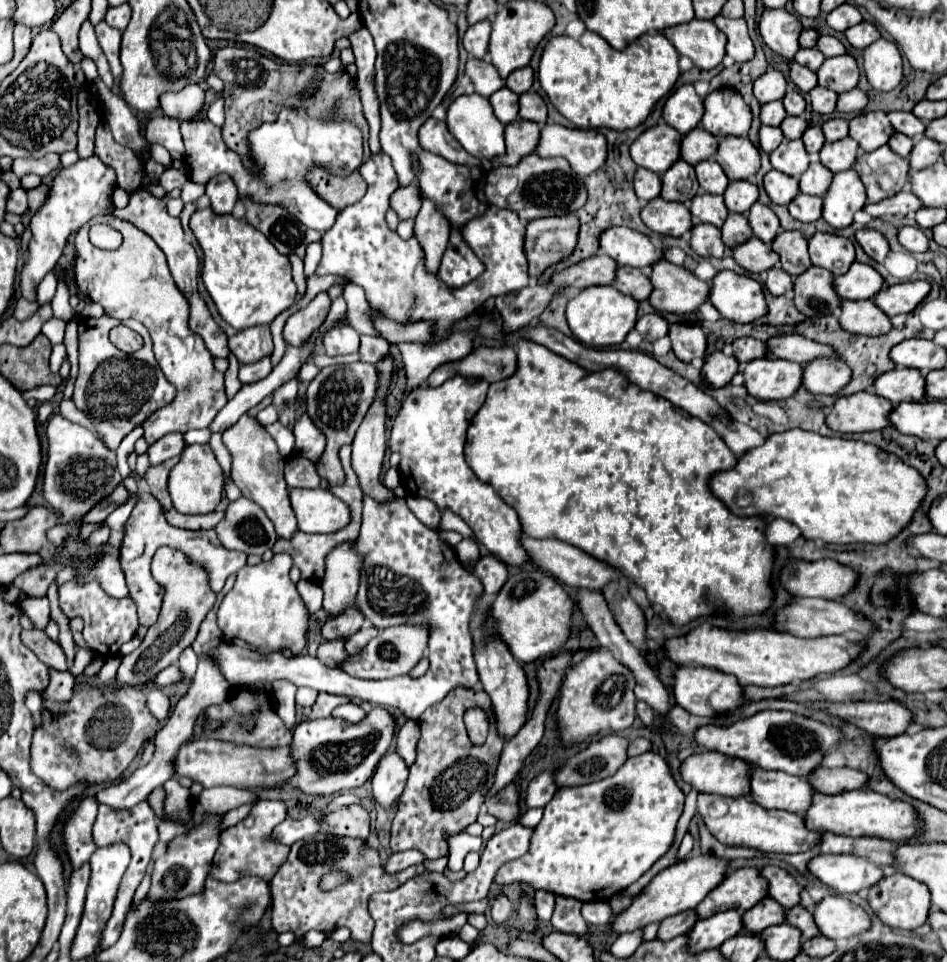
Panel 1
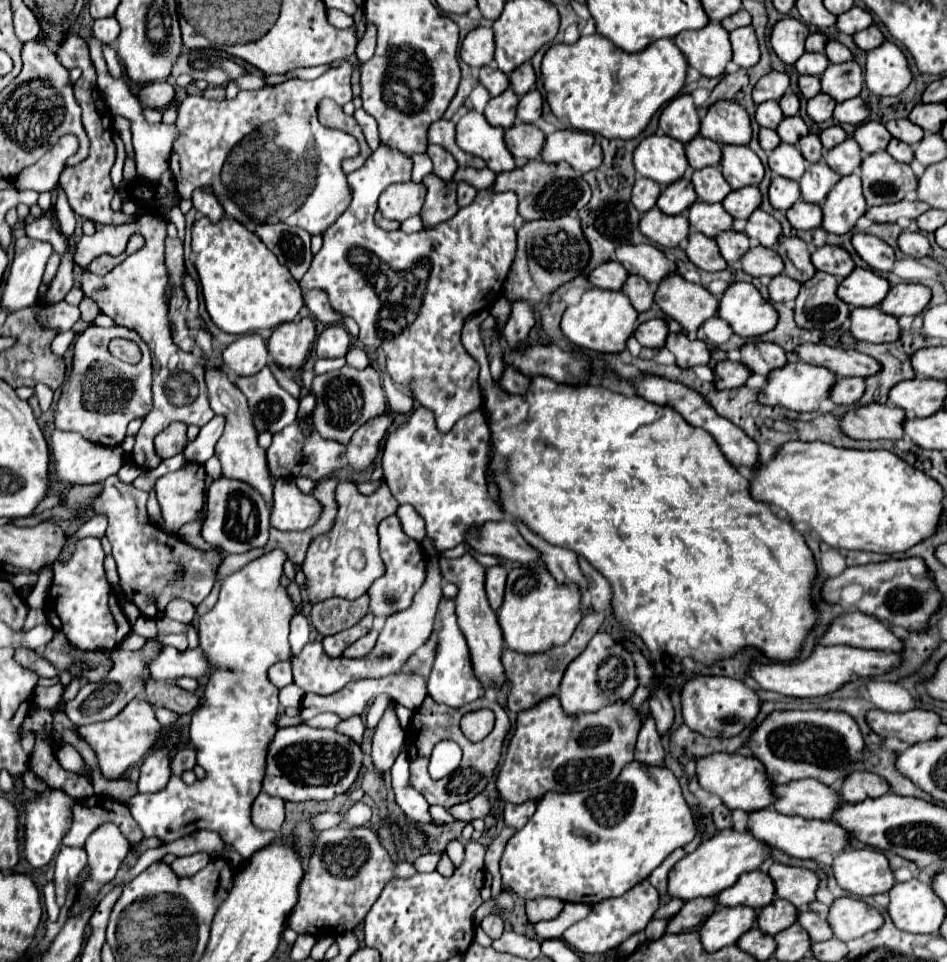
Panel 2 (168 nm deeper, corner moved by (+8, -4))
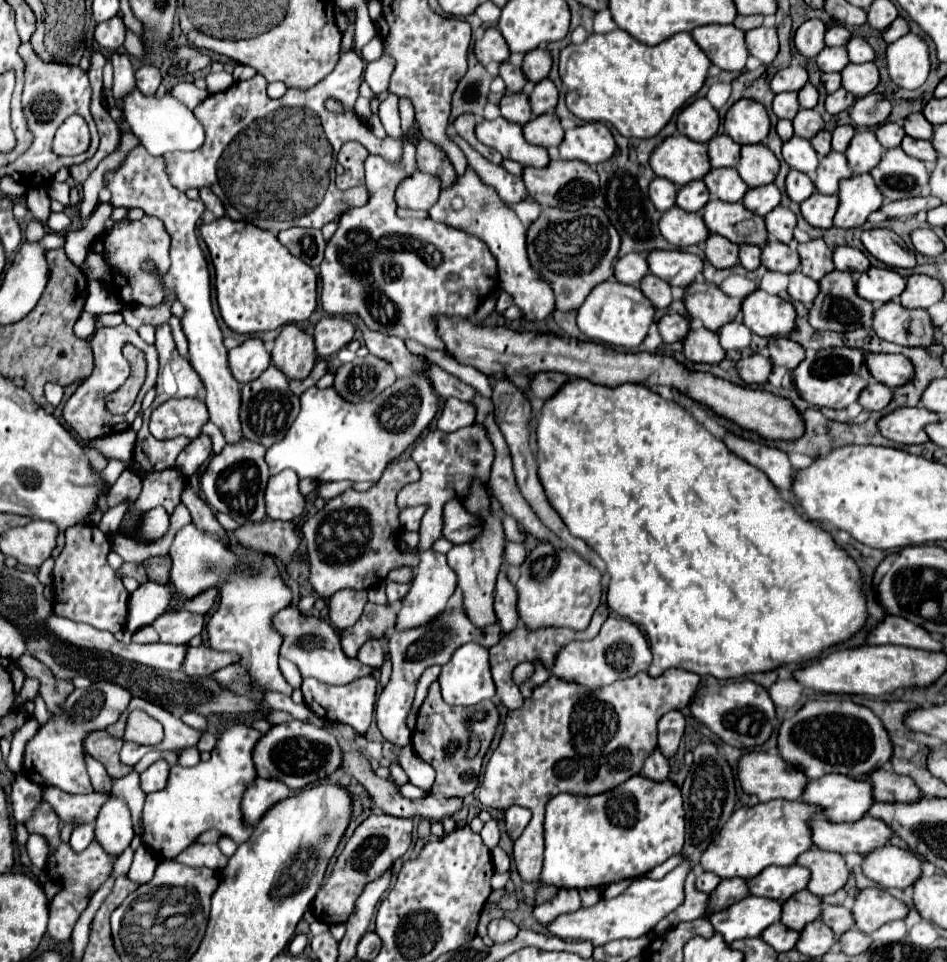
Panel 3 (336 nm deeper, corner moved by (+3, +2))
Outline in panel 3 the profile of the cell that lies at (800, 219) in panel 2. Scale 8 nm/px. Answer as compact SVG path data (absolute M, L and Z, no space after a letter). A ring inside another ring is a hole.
M815 192L801 204L805 220L817 228L831 228L835 210L837 210L837 196L825 196L819 192Z

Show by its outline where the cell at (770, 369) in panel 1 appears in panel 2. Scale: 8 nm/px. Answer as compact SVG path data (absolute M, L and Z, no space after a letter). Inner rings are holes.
M788 362L786 366L776 368L772 370L772 374L768 374L768 382L760 390L758 402L764 406L782 406L782 408L796 410L796 412L812 412L812 410L818 410L820 402L828 398L828 390L834 382L836 382L836 374L832 374L826 368L802 364L802 362L798 364Z

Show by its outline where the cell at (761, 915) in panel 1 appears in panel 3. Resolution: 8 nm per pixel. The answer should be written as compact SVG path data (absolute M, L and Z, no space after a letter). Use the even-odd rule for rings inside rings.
M801 890L783 904L781 922L791 930L801 932L809 922L819 920L821 904L823 904L823 898L813 896L809 890Z

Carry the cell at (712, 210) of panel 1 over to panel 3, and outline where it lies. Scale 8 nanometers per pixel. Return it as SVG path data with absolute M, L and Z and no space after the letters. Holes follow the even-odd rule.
M711 200L703 208L703 218L713 234L721 234L735 244L755 244L763 248L769 240L765 220L749 212L741 202L725 204L721 200Z

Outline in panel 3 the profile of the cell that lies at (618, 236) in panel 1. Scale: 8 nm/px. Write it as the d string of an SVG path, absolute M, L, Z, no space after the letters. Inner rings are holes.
M683 250L651 252L647 262L655 276L669 282L671 286L681 286L681 288L687 288L687 284L693 284L697 276L703 272L703 260Z

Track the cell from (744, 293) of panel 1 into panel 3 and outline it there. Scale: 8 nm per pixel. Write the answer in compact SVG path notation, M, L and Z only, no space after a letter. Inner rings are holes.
M755 290L743 300L743 324L751 328L753 334L765 336L765 338L783 338L795 330L795 306L789 300L783 300L781 296L767 294L763 290Z

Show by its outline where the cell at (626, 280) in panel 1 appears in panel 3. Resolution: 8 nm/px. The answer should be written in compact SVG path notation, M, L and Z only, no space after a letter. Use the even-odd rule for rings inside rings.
M647 274L647 276L641 280L639 288L641 288L643 294L653 302L655 308L667 308L667 306L671 304L671 300L673 300L673 298L671 298L671 286L665 284L665 280L661 280L661 278L653 276L653 274Z

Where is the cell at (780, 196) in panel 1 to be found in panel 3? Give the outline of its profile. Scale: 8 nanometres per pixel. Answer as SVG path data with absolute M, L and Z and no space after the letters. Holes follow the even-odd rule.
M791 170L787 176L787 194L793 202L805 202L811 194L815 192L815 184L811 182L811 178L803 172Z

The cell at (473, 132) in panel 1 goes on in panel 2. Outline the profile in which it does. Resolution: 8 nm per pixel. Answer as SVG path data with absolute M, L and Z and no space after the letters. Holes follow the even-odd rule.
M470 110L456 122L456 144L478 158L484 158L492 172L512 170L516 166L512 154L504 144L504 130L486 122L484 114Z

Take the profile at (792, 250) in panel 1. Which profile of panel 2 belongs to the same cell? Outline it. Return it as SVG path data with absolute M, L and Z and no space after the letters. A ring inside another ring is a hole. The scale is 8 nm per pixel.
M790 236L782 242L778 242L778 254L784 260L784 274L790 276L796 282L806 282L814 276L816 268L810 262L810 250L804 240Z

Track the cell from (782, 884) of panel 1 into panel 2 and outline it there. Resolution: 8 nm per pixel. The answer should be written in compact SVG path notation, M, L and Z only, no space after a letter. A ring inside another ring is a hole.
M772 864L768 870L776 886L776 896L802 908L814 900L818 876L806 868L792 868L784 864Z

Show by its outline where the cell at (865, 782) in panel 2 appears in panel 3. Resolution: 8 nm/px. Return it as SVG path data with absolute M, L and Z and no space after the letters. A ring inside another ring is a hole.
M887 768L875 770L869 780L873 782L873 796L877 802L905 802L905 804L913 804L917 800L921 800L921 790L917 788L917 784L913 782L913 778L909 776L901 776L895 774Z

